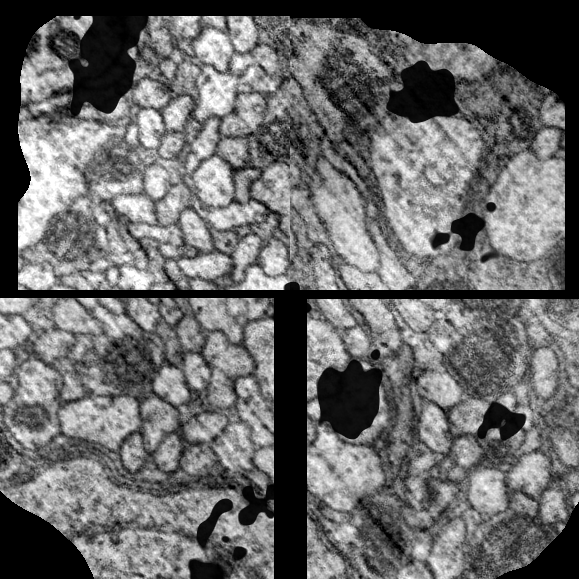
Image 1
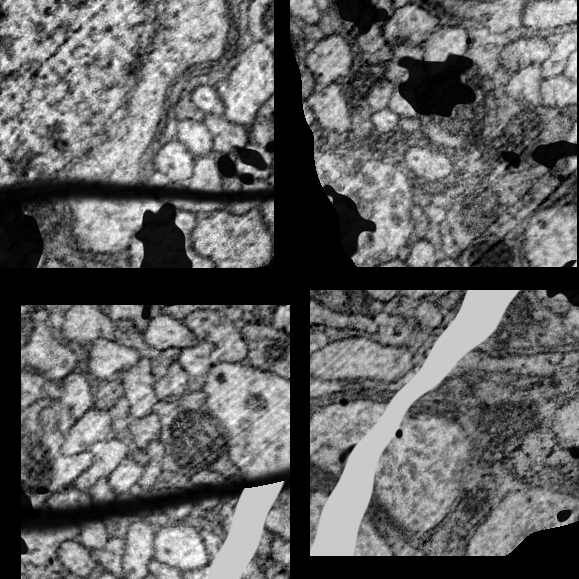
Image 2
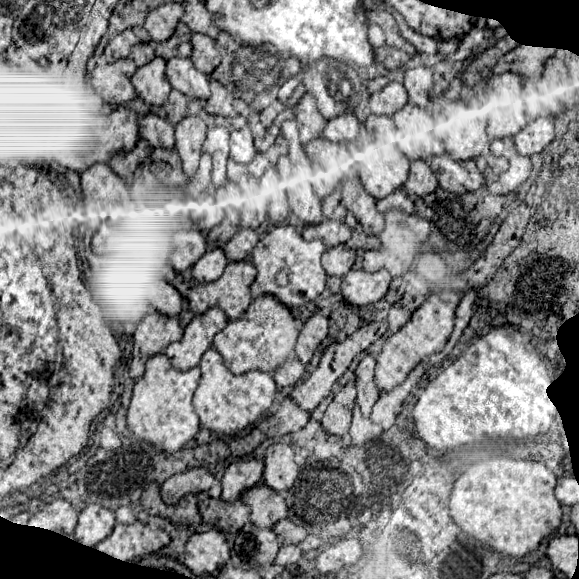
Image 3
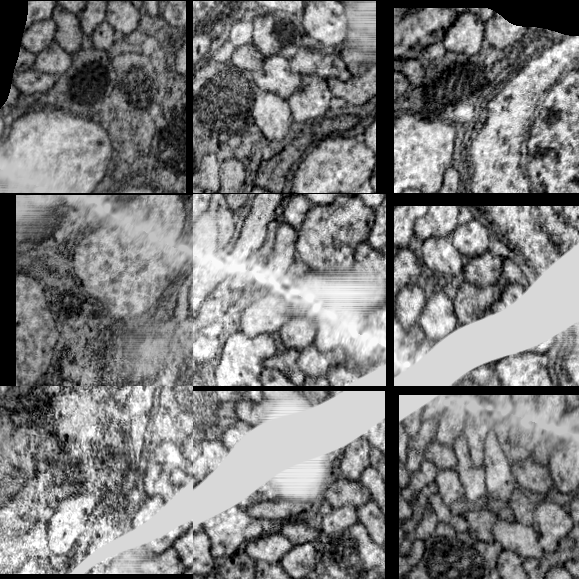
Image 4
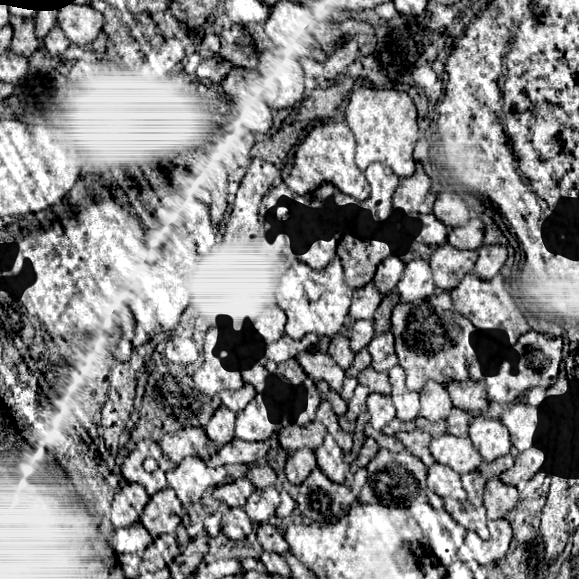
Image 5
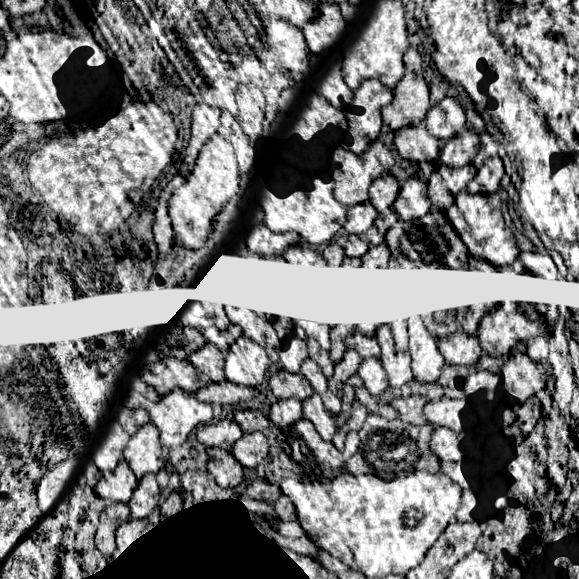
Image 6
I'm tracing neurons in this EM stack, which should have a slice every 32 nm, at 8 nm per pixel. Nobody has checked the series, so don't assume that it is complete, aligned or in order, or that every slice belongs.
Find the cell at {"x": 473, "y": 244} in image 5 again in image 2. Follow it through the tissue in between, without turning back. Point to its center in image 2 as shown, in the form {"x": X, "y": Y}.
{"x": 194, "y": 134}

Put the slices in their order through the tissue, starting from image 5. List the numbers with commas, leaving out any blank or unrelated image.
5, 1, 3, 6, 4, 2

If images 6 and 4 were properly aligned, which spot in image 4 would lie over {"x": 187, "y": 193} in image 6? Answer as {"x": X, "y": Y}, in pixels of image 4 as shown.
{"x": 193, "y": 277}

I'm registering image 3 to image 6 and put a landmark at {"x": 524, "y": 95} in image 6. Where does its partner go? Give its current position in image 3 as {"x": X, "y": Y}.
{"x": 55, "y": 291}

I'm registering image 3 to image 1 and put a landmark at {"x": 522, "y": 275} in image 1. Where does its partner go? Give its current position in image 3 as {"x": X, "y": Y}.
{"x": 437, "y": 520}

